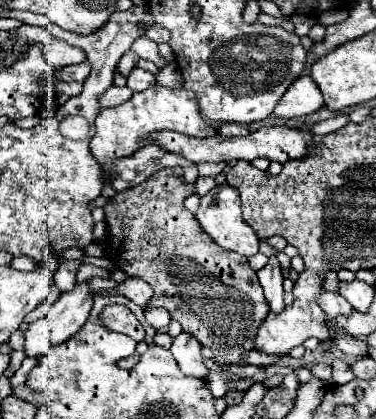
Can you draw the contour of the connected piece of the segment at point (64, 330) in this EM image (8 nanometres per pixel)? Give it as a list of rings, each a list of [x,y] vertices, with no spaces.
[[[86,282],[76,284],[74,290],[60,294],[60,298],[50,306],[48,316],[46,316],[46,318],[40,318],[40,320],[36,320],[36,322],[32,322],[32,324],[28,326],[28,330],[24,332],[24,336],[26,336],[24,354],[30,356],[30,358],[42,358],[44,354],[48,354],[50,346],[58,346],[60,342],[70,340],[70,338],[84,326],[84,322],[88,320],[90,310],[92,310],[92,298],[94,298],[94,296],[92,296],[92,290],[88,288]]]

